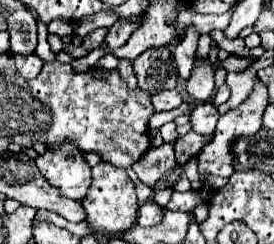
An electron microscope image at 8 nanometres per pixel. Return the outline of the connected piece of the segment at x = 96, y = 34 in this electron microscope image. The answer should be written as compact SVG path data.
M96 28L96 30L92 30L88 36L84 36L84 48L98 48L102 42L104 42L104 38L106 38L106 34L108 34L108 28Z

